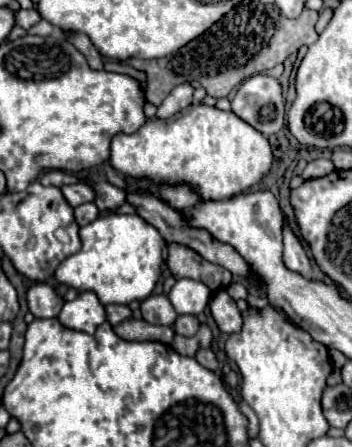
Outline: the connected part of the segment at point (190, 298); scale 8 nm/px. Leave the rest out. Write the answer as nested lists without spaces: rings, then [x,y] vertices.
[[[178,279],[172,291],[168,293],[168,299],[178,315],[198,315],[206,309],[210,301],[210,289],[194,279]]]

